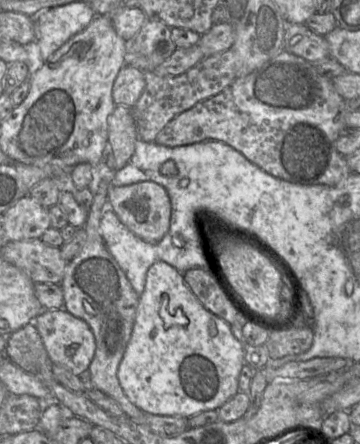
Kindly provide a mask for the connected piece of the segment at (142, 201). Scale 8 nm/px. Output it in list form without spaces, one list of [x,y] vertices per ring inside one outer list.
[[[143,181],[126,186],[110,186],[108,205],[122,224],[147,243],[158,243],[169,231],[172,214],[170,197],[166,189],[156,182]]]

